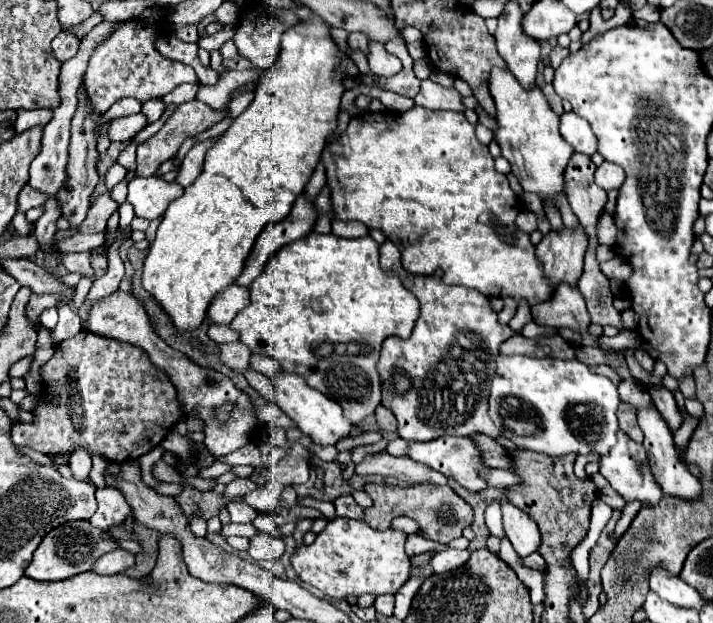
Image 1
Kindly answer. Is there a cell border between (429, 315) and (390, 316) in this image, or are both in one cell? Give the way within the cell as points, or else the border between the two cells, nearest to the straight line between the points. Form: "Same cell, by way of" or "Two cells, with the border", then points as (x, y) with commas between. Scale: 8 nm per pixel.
Two cells, with the border (398, 277), (402, 280), (404, 287), (407, 287), (418, 298), (420, 302), (420, 316), (410, 338), (388, 337), (382, 343), (380, 355)

